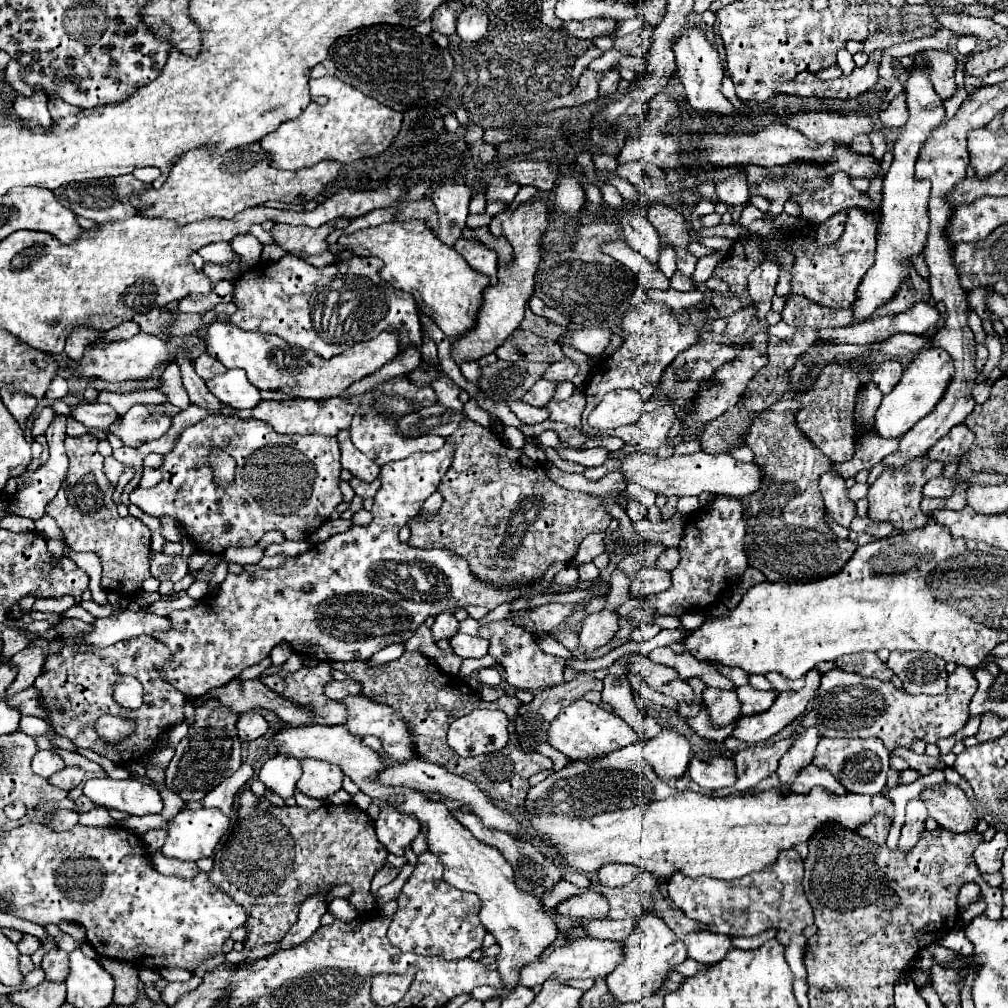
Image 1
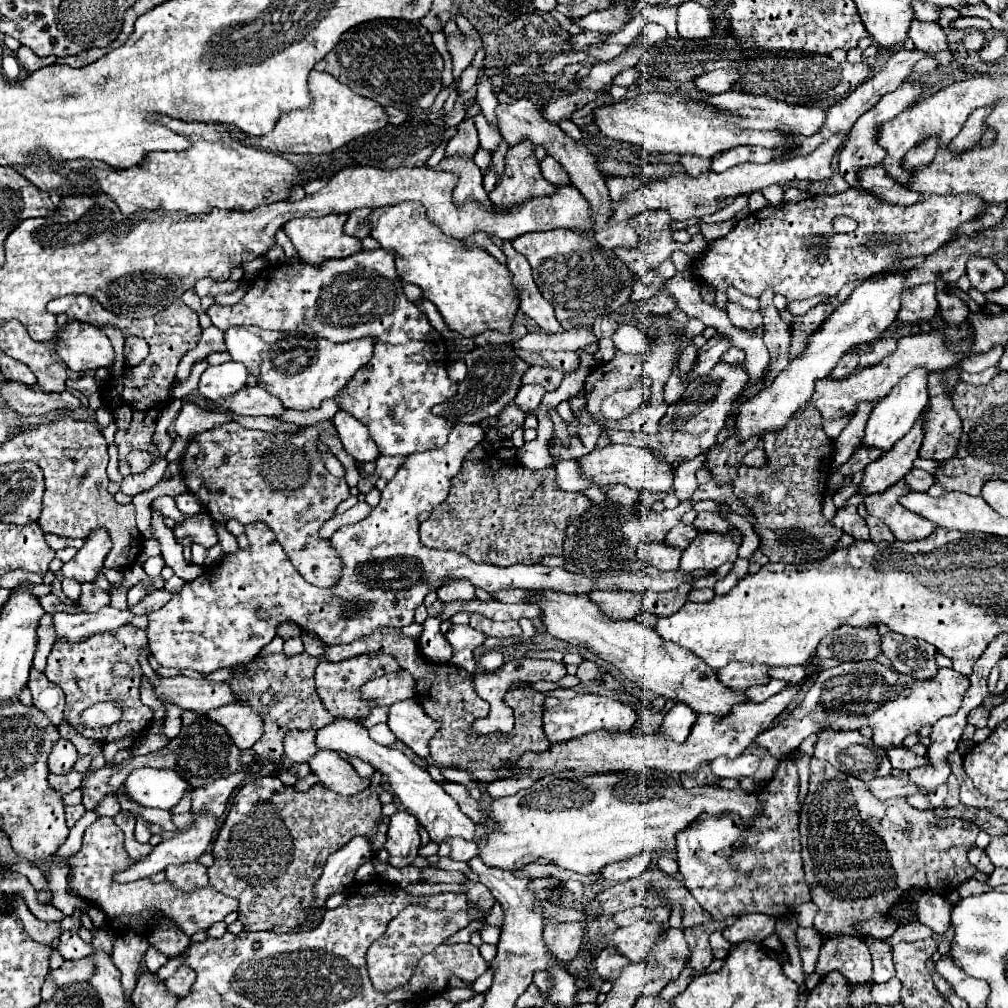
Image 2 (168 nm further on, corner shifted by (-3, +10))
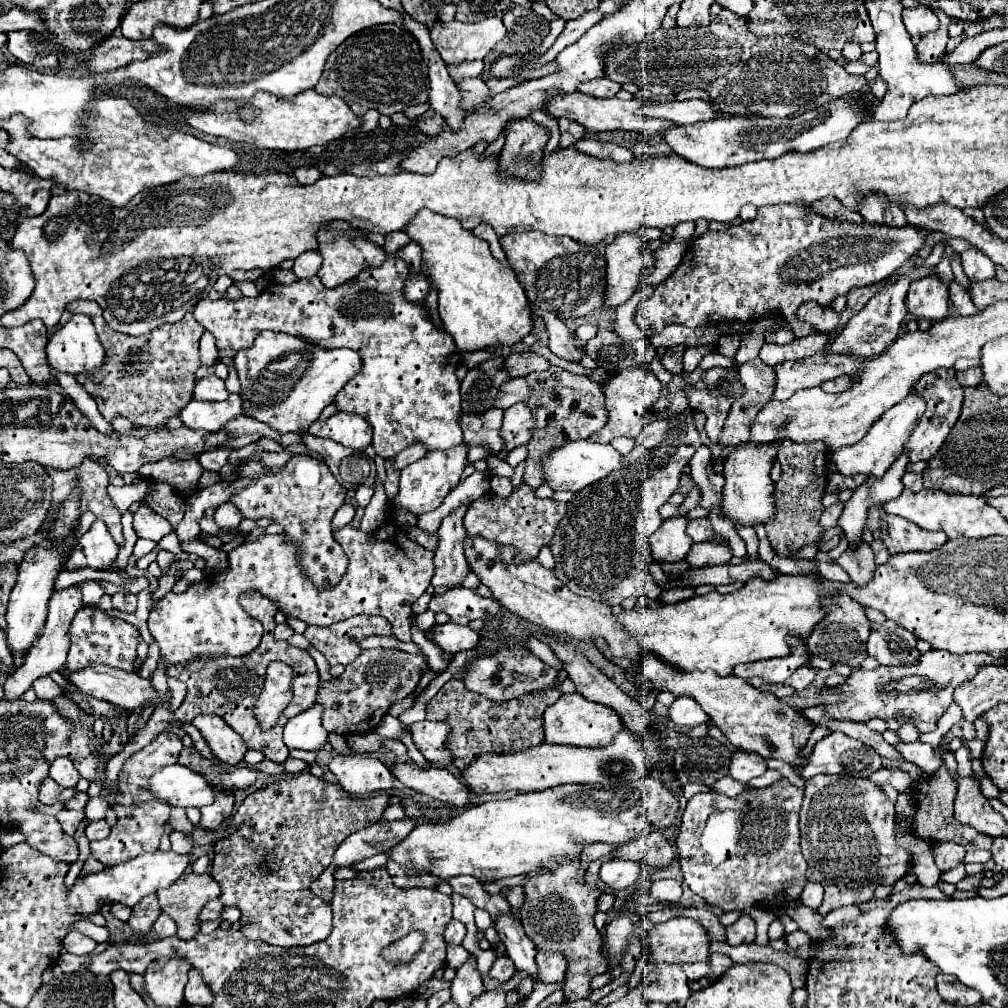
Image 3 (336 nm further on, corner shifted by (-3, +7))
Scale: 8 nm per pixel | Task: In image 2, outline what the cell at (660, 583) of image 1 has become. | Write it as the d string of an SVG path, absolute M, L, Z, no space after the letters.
M665 540L663 542L647 542L639 548L639 556L659 570L677 570L681 550L667 546Z

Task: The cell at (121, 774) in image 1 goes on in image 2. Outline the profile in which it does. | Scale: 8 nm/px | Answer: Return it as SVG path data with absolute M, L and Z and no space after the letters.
M31 668L29 672L29 688L33 694L33 704L45 712L45 716L59 726L63 720L63 694L61 688L47 680L45 674Z

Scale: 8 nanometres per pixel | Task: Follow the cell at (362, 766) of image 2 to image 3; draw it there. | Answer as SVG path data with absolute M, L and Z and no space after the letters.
M331 732L329 733L328 741L337 753L344 755L349 755L352 753L346 744L345 737L342 735Z

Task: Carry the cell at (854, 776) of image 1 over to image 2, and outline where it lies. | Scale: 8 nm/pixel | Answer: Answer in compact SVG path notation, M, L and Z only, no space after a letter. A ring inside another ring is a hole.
M825 730L815 744L815 758L827 760L839 772L853 774L865 782L875 776L887 776L891 772L889 758L883 748L877 748L873 740L863 738L857 732L829 732ZM865 746L869 750L865 750ZM869 758L869 762L865 762Z

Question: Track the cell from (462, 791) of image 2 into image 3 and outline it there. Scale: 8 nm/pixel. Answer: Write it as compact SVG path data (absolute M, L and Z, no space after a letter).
M395 765L393 775L405 785L419 793L425 793L441 803L447 803L455 809L465 809L465 803L469 801L469 791L465 785L447 769L431 767L431 769L419 769L415 765Z

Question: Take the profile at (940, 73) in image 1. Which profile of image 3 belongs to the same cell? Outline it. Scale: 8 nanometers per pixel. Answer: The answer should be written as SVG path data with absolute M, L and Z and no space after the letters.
M925 5L903 9L903 23L911 33L911 37L921 37L925 33L933 33L939 29L937 15Z

